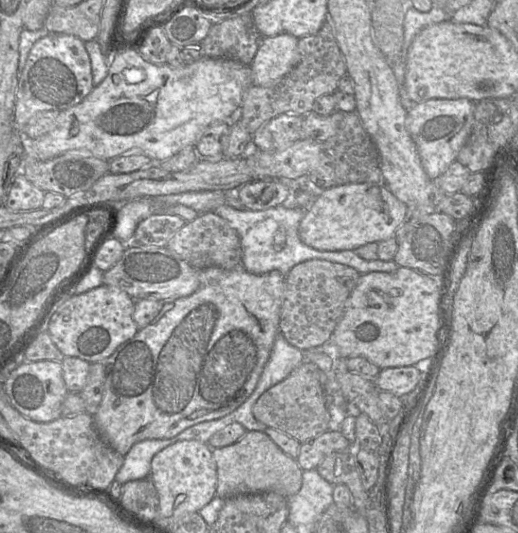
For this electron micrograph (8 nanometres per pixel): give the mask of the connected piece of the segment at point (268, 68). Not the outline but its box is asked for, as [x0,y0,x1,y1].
[250,34,299,87]

